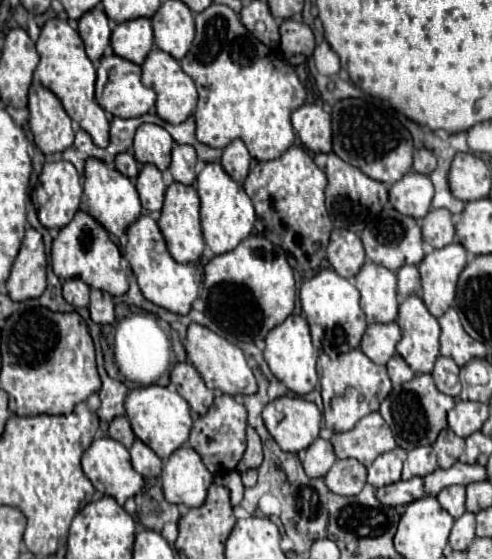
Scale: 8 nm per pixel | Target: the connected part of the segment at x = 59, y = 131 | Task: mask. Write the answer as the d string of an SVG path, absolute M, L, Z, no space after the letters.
M40 82L30 88L30 130L34 134L36 146L48 156L54 152L64 152L74 142L74 130L62 102Z

